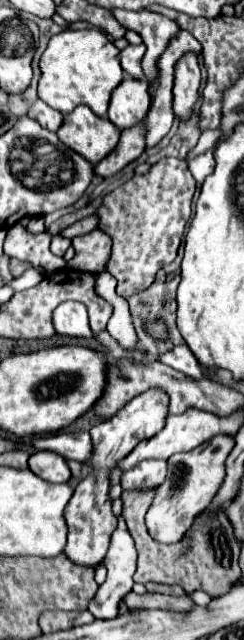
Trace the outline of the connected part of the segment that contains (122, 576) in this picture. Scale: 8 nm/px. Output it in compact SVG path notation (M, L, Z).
M119 518L119 526L111 536L109 552L103 560L107 568L107 580L99 586L99 592L89 602L89 610L95 618L115 618L119 614L121 598L133 588L137 552L133 538L125 526L125 520Z

